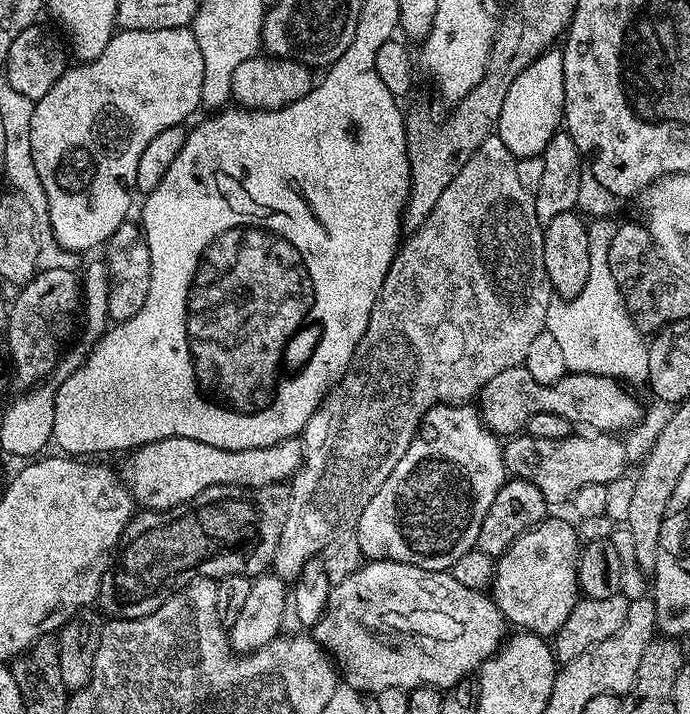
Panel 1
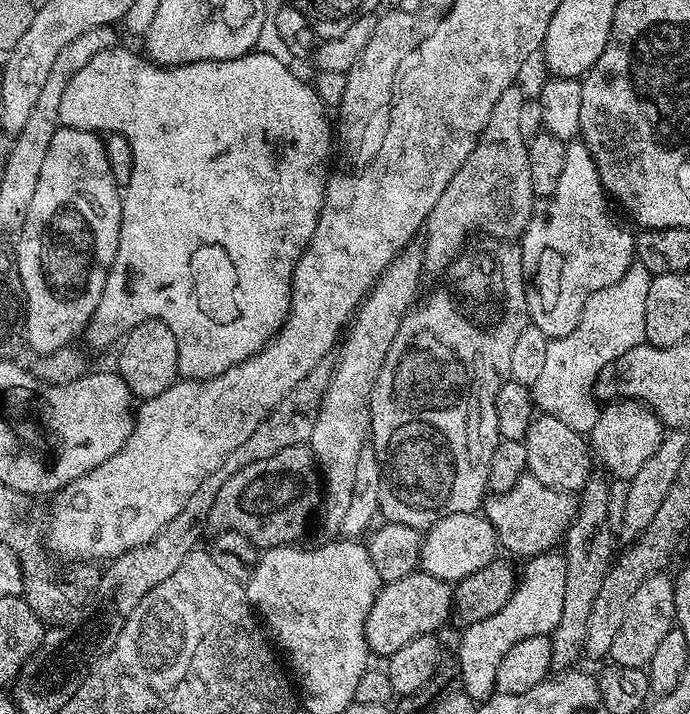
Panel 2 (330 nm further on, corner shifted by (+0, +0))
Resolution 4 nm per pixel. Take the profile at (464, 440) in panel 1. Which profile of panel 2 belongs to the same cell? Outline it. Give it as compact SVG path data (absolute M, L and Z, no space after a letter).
M488 238L483 242L485 244L476 244L473 248L465 247L452 263L443 269L441 276L444 277L441 278L440 285L424 301L421 299L404 317L404 321L398 326L398 334L386 354L382 370L370 390L370 418L372 419L370 446L376 452L376 461L380 467L380 516L387 522L427 530L450 514L476 512L485 503L490 462L494 458L494 450L501 442L496 395L504 381L509 379L510 350L514 350L514 342L518 334L526 330L530 321L519 243L495 238Z

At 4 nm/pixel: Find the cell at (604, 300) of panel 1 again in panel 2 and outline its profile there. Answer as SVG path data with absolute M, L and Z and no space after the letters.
M634 262L630 266L630 270L626 270L626 274L622 274L622 278L618 278L618 282L614 282L614 286L606 286L606 290L598 290L598 294L594 294L588 299L578 318L578 326L574 326L574 330L570 330L570 334L557 340L549 339L546 346L546 363L544 363L542 374L530 386L532 403L543 415L558 418L558 422L563 422L564 425L577 430L590 430L594 426L594 422L598 422L601 405L594 395L596 379L602 366L614 362L614 358L626 354L626 350L645 343L646 294L650 290L652 278L653 275L646 270L646 266Z

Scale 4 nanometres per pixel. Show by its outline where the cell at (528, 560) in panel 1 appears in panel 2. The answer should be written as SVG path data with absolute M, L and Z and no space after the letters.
M415 570L408 577L385 583L374 598L374 606L370 606L370 614L366 618L364 629L369 653L373 657L387 658L402 650L402 646L414 638L439 633L439 628L452 616L453 591L449 581L434 578L423 570Z

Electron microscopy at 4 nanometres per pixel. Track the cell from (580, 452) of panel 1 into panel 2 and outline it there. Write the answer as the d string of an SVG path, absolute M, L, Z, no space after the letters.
M618 400L608 402L601 407L598 422L590 429L590 448L594 453L595 459L600 460L616 476L621 476L624 482L631 480L634 474L638 474L638 469L650 459L650 454L658 450L658 446L663 442L666 429L655 412L647 404L641 404L639 400Z

